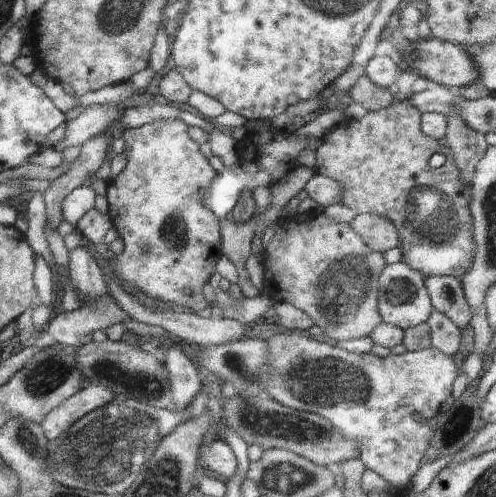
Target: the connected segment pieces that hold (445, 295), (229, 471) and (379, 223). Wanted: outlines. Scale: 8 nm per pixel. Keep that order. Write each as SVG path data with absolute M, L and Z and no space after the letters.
M428 276L427 288L431 290L432 300L438 305L436 312L450 318L460 330L470 325L472 308L470 308L459 278L453 276Z
M221 439L206 442L201 450L201 466L215 472L216 476L222 476L231 480L236 476L237 463L234 448Z
M370 213L357 214L348 224L376 252L384 253L386 250L400 245L399 231L395 227L395 223L388 220L387 216Z

